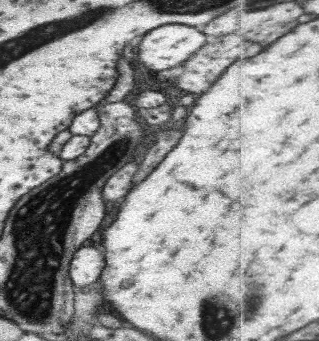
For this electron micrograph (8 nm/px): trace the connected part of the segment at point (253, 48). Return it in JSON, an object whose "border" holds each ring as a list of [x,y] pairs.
{"border":[[[233,33],[228,35],[213,35],[207,38],[205,44],[184,62],[182,74],[178,78],[173,79],[174,85],[187,93],[204,93],[208,86],[212,85],[216,78],[224,72],[224,69],[228,68],[230,63],[234,63],[238,59],[246,61],[246,59],[258,55],[258,53],[262,53],[262,44],[252,41],[250,38],[246,39],[246,36],[239,38]]]}

